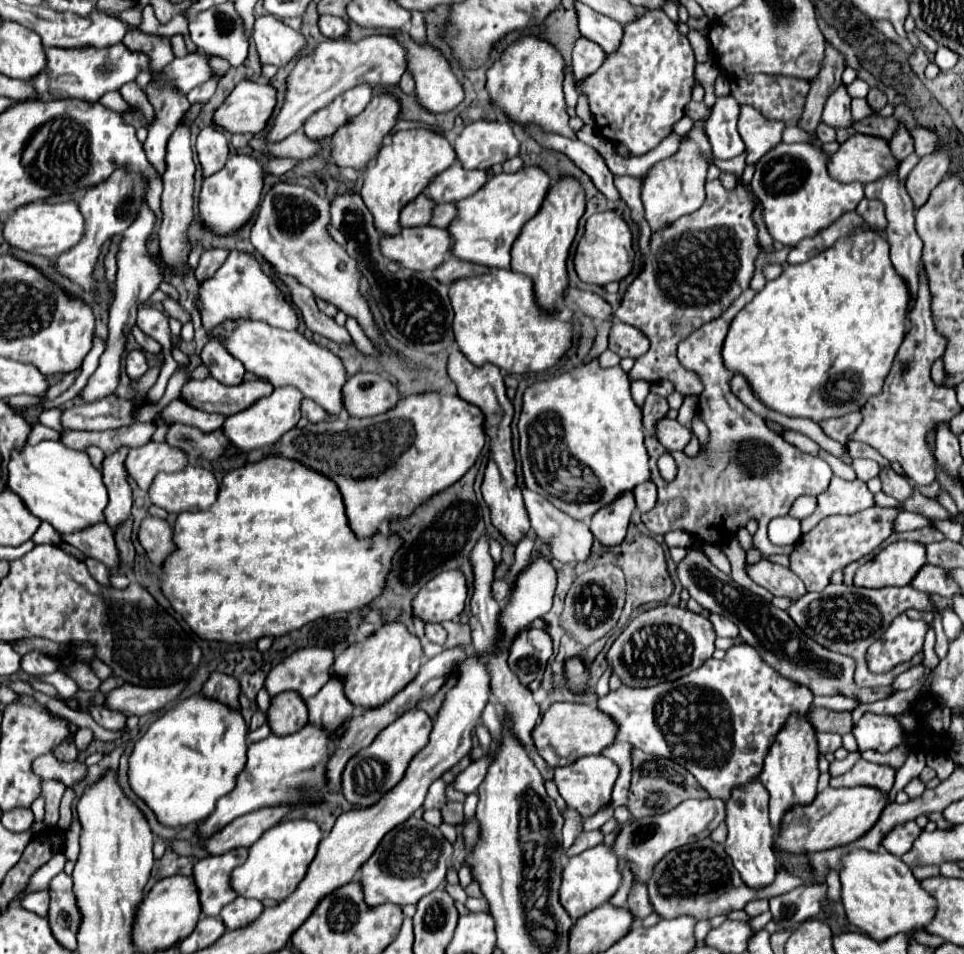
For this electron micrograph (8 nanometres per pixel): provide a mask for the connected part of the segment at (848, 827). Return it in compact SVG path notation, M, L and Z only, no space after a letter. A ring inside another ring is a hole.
M856 787L856 789L824 789L816 795L812 805L796 807L788 813L788 817L782 821L782 833L776 841L780 849L788 849L790 853L814 853L814 851L826 851L834 847L850 845L852 841L860 839L866 831L874 827L880 813L884 811L884 805L888 805L888 795L874 787ZM798 819L804 819L804 823L798 823Z

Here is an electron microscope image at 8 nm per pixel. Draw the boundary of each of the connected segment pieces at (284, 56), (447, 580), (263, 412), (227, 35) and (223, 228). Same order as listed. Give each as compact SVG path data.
M272 15L256 17L252 37L258 49L260 61L276 67L284 67L306 43L298 31L286 27L280 19Z
M458 569L444 571L428 581L428 585L424 585L424 589L414 597L414 615L422 617L424 623L450 621L462 613L466 595L466 577Z
M292 385L274 387L272 395L262 397L252 407L228 417L222 429L224 429L224 433L228 433L228 439L234 443L234 447L238 447L240 451L268 447L272 443L276 443L280 439L280 435L284 435L286 431L290 431L298 423L302 399L304 399L304 395Z
M230 1L198 13L188 29L194 45L206 55L224 57L232 67L242 65L248 57L248 41L242 33L242 21Z
M232 155L228 159L228 165L220 173L206 177L202 183L202 191L200 191L200 199L198 199L200 221L214 235L238 233L244 225L250 223L250 219L260 203L262 187L264 187L262 165L252 155Z

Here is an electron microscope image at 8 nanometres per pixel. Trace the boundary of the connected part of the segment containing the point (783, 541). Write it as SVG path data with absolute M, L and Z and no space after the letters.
M790 515L772 519L768 525L768 539L772 545L794 545L800 535L800 521Z

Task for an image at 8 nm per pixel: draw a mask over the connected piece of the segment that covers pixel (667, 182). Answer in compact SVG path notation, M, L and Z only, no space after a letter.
M696 121L694 129L688 133L686 141L682 141L680 151L660 163L656 163L646 179L644 179L644 187L642 187L642 203L646 209L646 221L650 225L650 229L662 231L666 227L670 227L676 219L680 219L682 215L694 213L696 209L700 209L700 205L704 203L704 181L706 181L706 171L708 171L708 157L712 155L712 149L708 145L708 137L704 135L704 123Z

